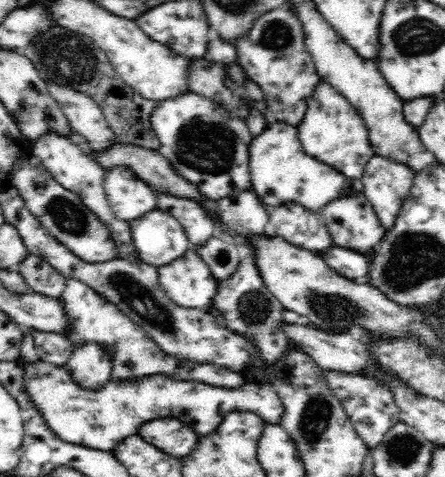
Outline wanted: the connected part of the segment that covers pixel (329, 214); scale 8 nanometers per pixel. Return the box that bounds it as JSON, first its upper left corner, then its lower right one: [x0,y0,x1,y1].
[319,187,385,254]

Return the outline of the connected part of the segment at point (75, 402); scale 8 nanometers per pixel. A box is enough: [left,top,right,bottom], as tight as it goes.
[22,360,284,452]

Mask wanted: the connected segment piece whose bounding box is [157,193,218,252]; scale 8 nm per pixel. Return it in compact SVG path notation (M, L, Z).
M158 193L159 208L169 212L184 227L190 248L197 250L204 246L208 239L218 234L214 221L194 201Z

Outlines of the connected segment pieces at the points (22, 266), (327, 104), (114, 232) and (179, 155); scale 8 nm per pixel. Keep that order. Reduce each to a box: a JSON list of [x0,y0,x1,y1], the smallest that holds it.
[[16,254,67,298],[297,78,376,183],[28,133,140,263],[150,92,253,201]]

